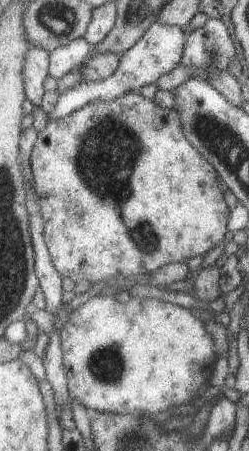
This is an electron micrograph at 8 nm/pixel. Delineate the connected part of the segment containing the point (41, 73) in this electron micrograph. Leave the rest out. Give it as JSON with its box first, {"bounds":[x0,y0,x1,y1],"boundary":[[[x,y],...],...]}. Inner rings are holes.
{"bounds":[23,43,51,106],"boundary":[[[30,43],[23,72],[27,99],[32,102],[32,105],[40,106],[42,97],[44,97],[44,93],[47,91],[44,89],[44,83],[46,83],[49,75],[50,56],[51,53],[49,51]]]}

